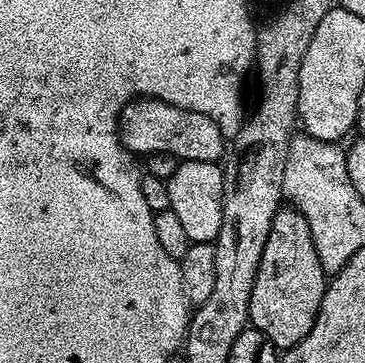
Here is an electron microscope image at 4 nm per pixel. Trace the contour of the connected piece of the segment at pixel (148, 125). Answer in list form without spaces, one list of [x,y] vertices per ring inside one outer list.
[[[153,97],[134,99],[126,105],[121,112],[119,136],[125,148],[134,155],[167,151],[167,155],[175,155],[178,162],[220,162],[227,153],[227,138],[211,118],[193,110],[169,105],[165,101],[156,101]]]

